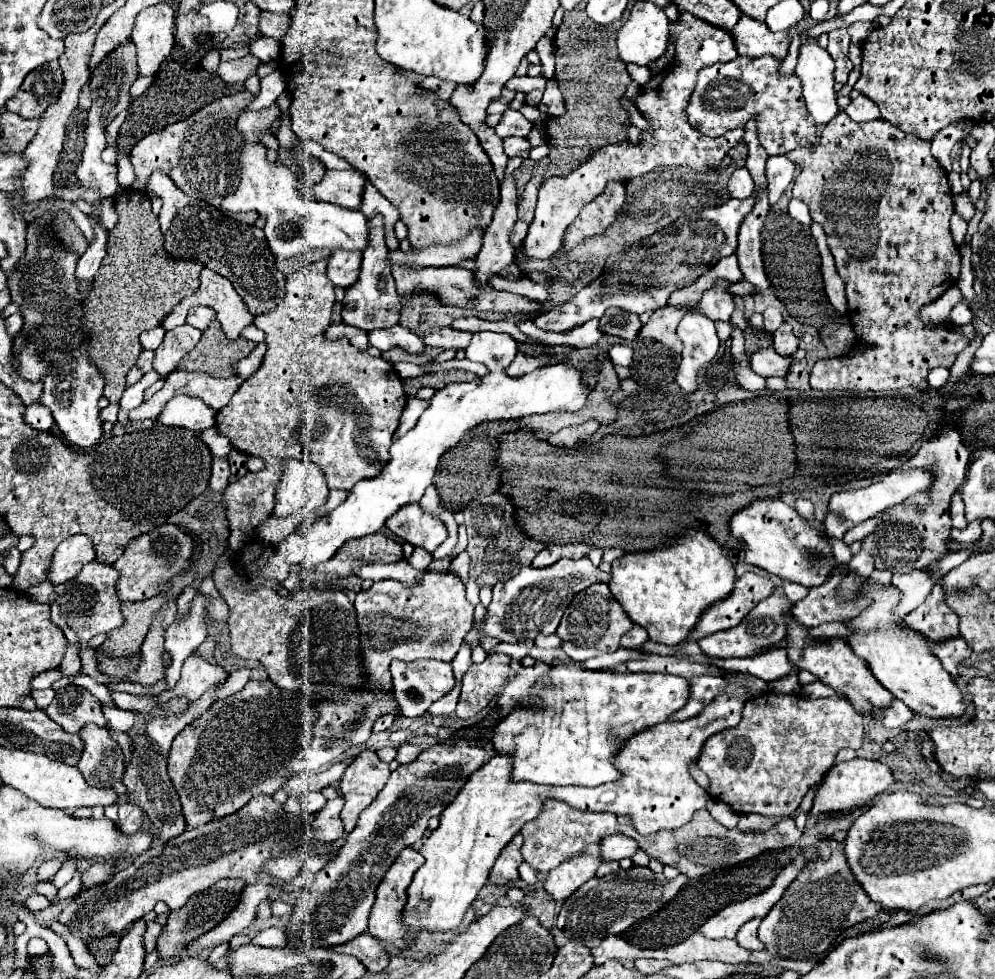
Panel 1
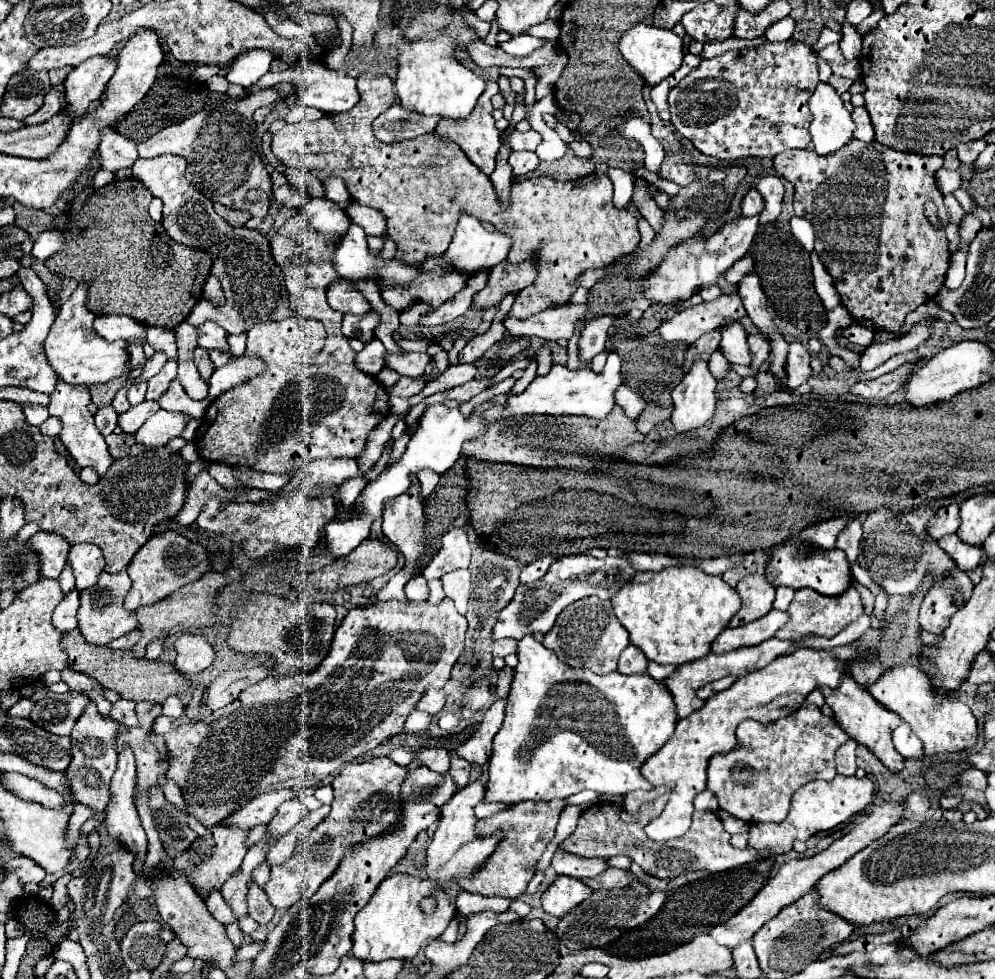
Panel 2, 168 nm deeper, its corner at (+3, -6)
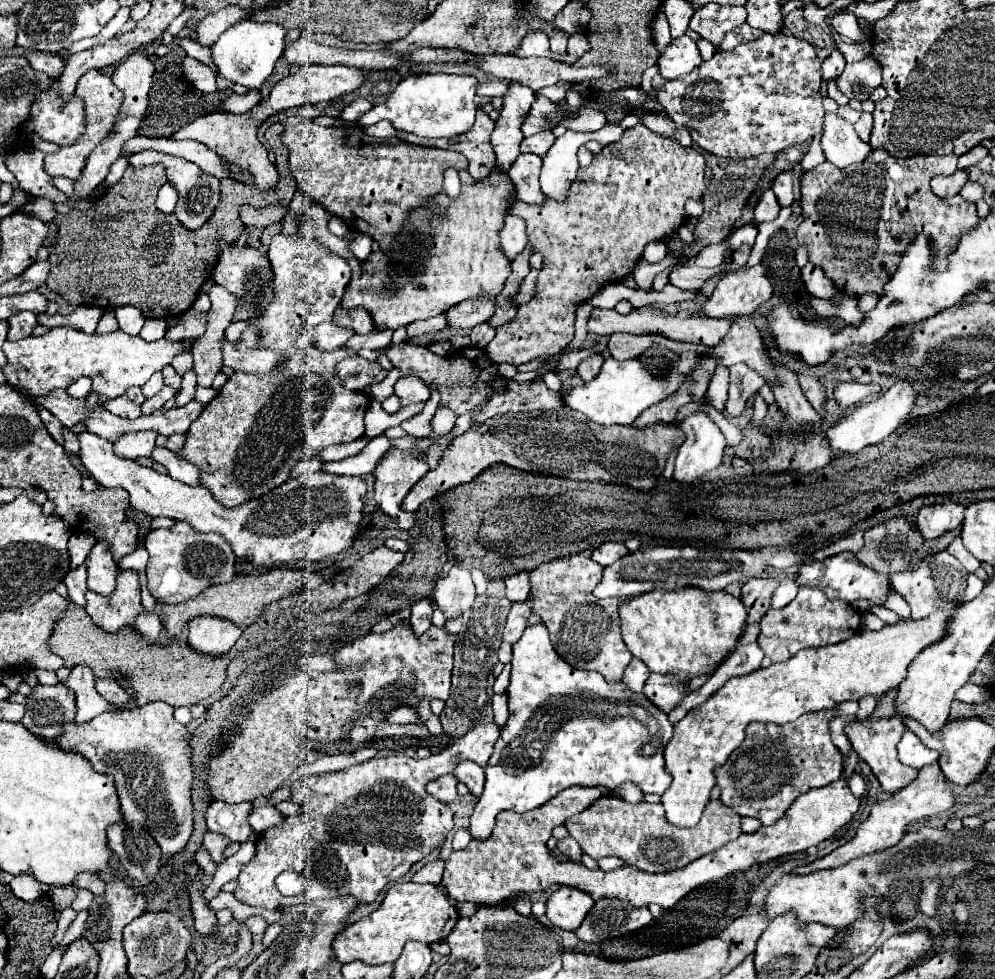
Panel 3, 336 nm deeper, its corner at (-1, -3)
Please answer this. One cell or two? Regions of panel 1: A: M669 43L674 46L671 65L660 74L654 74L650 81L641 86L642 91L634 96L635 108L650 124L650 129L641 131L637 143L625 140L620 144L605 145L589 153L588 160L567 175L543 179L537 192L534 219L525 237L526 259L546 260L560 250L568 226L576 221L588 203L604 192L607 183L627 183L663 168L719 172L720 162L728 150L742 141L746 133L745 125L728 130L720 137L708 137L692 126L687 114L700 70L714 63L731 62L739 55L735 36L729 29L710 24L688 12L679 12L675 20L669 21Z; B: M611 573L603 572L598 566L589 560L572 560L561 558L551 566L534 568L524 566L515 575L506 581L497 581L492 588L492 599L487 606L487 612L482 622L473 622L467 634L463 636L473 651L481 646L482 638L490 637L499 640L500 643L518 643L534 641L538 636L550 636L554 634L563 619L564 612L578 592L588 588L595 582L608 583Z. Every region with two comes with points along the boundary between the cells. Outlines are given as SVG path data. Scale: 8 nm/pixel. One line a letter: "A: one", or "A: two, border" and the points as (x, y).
A: one
B: one

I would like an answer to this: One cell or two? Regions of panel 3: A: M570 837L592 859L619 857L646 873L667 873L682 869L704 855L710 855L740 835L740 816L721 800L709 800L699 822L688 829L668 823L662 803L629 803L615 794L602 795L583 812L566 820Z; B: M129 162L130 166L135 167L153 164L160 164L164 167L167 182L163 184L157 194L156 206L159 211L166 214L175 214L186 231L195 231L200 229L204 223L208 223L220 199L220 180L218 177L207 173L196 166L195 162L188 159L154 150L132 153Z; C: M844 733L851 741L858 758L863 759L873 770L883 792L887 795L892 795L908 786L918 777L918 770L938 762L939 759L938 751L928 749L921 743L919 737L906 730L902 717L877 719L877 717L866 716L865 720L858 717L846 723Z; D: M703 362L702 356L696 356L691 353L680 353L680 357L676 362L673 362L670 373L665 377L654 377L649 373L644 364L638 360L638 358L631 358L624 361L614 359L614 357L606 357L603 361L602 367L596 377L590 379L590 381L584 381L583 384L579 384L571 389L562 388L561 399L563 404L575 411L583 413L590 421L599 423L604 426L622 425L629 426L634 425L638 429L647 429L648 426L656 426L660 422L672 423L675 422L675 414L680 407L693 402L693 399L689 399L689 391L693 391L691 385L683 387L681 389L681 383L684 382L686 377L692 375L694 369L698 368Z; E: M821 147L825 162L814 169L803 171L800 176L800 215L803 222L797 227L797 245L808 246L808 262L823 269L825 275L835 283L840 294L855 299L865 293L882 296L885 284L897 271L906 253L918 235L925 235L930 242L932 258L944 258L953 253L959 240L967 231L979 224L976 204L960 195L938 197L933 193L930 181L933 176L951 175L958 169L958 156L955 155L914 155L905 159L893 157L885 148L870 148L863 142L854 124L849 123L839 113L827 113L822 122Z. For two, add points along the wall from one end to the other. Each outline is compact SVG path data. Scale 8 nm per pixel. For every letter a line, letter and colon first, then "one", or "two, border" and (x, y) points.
A: one
B: two, border (167, 182), (177, 193), (177, 200), (172, 210), (173, 213)
C: two, border (905, 729), (896, 744), (897, 757), (904, 764), (910, 765), (917, 770)
D: two, border (679, 385), (673, 392), (648, 406), (631, 423)
E: two, border (870, 148), (869, 154), (866, 157), (847, 166), (836, 166), (825, 160)

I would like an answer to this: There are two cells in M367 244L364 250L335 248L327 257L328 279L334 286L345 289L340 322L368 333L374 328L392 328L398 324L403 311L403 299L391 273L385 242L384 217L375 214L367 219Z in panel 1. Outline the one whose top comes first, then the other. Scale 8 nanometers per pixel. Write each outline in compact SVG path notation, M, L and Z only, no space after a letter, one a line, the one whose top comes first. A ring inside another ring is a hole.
M375 214L367 219L367 244L361 250L362 261L357 280L345 289L343 310L340 322L354 326L368 333L374 328L392 328L398 324L403 311L403 299L391 273L391 263L388 261L388 248L385 242L384 217Z
M335 248L329 253L327 259L328 279L334 283L334 286L346 289L348 285L357 280L362 261L361 250Z

